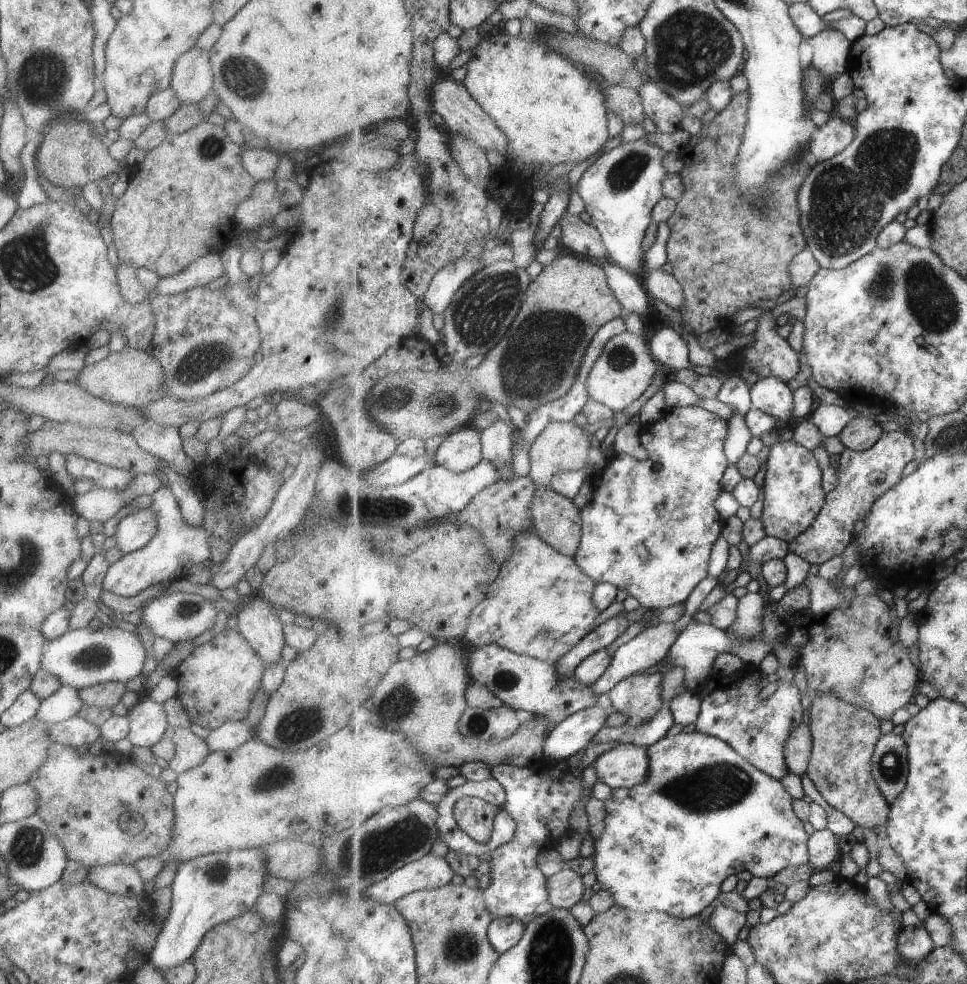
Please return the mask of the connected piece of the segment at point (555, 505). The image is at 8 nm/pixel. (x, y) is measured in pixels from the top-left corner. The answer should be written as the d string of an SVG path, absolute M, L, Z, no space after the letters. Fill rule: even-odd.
M539 486L532 512L537 533L562 554L576 557L583 539L583 514L574 500L551 486Z

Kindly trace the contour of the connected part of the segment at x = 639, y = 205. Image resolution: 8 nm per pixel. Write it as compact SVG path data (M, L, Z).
M647 137L624 143L605 152L589 166L578 184L587 212L606 241L609 261L643 280L647 274L647 252L642 248L642 242L654 220L655 206L665 197L664 181L669 173L664 167L666 156L668 152Z

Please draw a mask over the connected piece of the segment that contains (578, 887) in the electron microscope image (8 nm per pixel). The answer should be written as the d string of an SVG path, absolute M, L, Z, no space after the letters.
M564 868L549 879L551 901L556 909L570 910L584 900L587 887L577 869Z

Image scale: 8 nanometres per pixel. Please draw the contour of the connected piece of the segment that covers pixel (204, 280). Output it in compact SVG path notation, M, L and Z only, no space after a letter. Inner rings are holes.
M208 253L197 258L181 273L162 277L153 294L175 295L188 289L204 287L219 276L226 276L225 262L221 259L220 253Z

